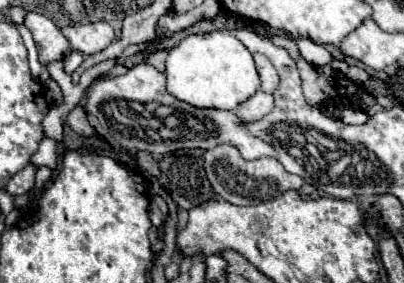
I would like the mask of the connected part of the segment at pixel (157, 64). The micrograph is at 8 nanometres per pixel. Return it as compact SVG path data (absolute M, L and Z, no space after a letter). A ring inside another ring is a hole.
M160 50L152 53L146 59L145 63L148 63L155 67L158 71L164 73L165 72L165 61L168 55L168 51Z

